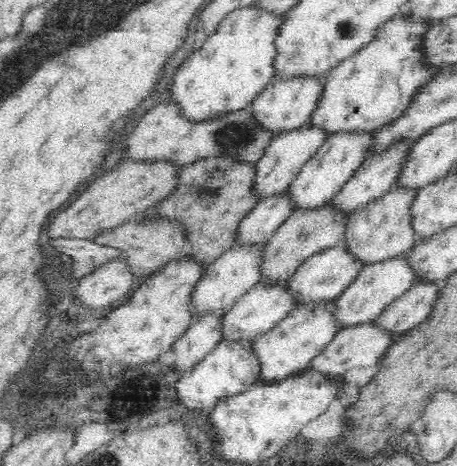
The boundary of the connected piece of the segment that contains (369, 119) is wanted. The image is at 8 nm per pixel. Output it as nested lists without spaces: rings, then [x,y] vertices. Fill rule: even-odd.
[[[400,16],[381,25],[371,43],[326,75],[306,125],[331,136],[371,131],[400,116],[416,89],[439,71],[436,67],[424,67],[420,61],[418,45],[429,26]]]

